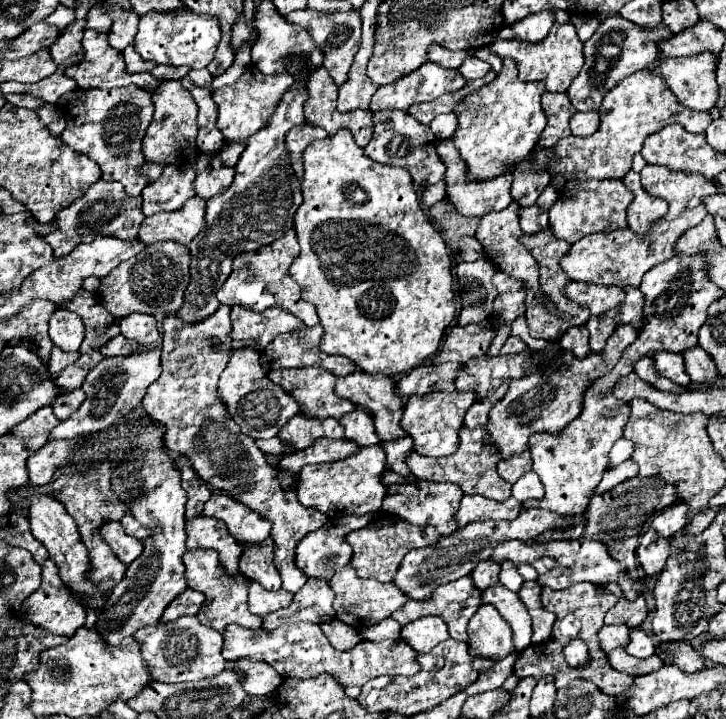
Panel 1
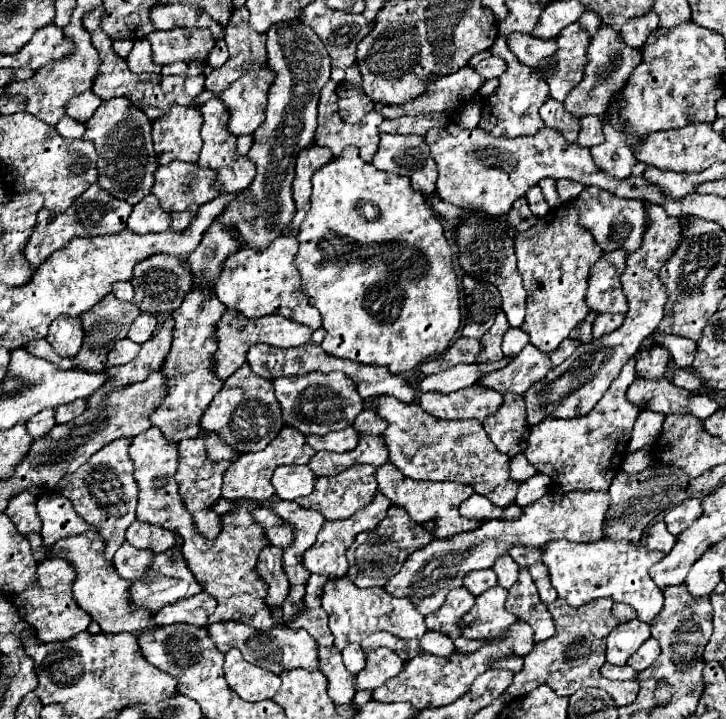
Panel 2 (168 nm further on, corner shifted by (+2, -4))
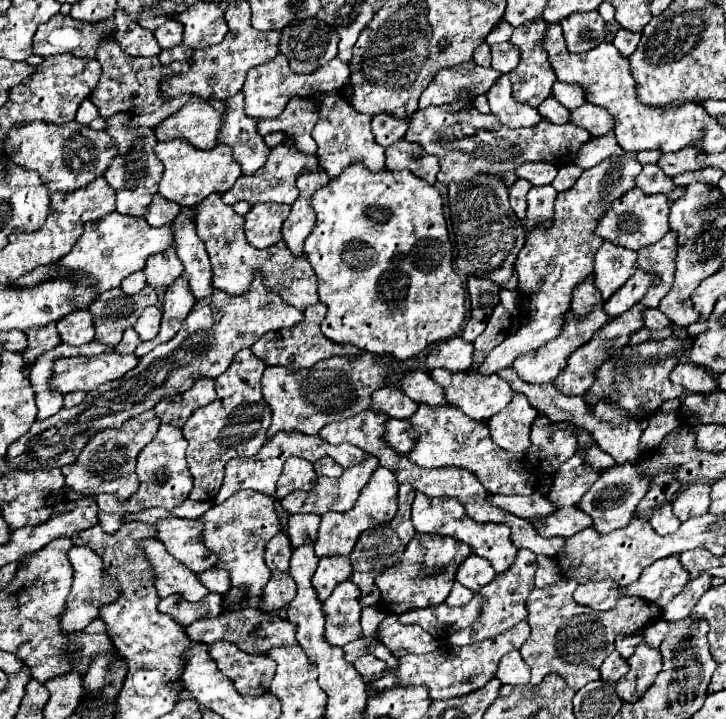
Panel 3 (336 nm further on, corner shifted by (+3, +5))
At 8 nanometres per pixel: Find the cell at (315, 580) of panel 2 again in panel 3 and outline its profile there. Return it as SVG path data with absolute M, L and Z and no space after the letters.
M328 556L328 558L320 558L318 570L312 578L312 586L318 594L318 600L324 602L332 590L338 586L338 582L348 580L352 574L352 562L348 558L342 556Z

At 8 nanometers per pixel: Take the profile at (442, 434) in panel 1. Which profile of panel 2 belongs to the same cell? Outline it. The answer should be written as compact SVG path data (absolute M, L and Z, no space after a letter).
M467 387L463 391L455 391L451 395L439 395L437 391L421 393L419 407L433 415L435 419L479 419L483 421L487 415L495 413L503 403L503 397L497 391L487 387Z

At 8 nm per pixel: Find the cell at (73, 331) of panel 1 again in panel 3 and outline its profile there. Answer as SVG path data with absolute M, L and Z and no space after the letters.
M88 310L70 312L62 320L58 320L58 332L64 344L82 346L94 340L94 318Z

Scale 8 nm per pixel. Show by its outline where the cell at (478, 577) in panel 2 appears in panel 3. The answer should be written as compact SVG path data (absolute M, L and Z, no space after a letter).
M476 554L468 556L458 566L458 572L456 572L456 580L472 592L480 592L482 586L486 586L486 582L490 582L494 576L496 576L496 572L494 572L492 564Z

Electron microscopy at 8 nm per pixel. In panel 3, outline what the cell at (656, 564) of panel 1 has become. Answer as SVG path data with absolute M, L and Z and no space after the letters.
M666 502L666 504L662 504L660 508L654 510L654 514L650 518L650 524L658 534L666 536L666 534L672 534L674 530L678 530L680 520L672 514L672 504Z

